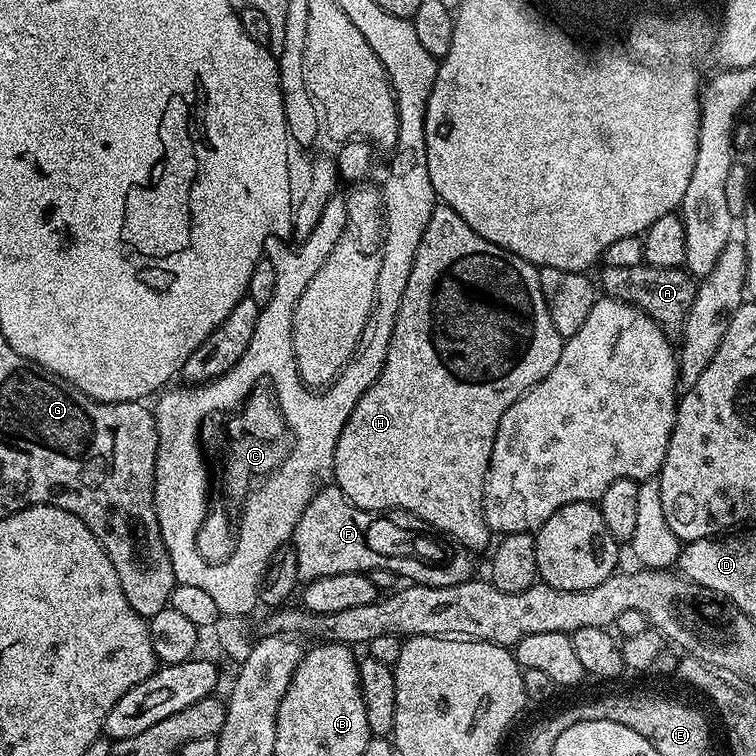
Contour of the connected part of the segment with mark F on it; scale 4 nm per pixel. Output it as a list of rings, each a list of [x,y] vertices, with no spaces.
[[[321,488],[306,510],[302,510],[302,518],[298,518],[298,526],[292,531],[290,543],[298,554],[301,581],[326,578],[330,574],[368,574],[375,568],[385,568],[396,571],[401,578],[413,584],[441,588],[458,586],[477,575],[473,549],[465,544],[445,542],[435,535],[423,536],[388,519],[392,518],[354,506],[340,488]]]

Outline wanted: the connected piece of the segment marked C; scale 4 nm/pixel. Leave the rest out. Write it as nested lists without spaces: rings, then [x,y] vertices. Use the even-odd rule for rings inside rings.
[[[268,374],[256,376],[246,394],[228,408],[208,410],[196,428],[198,466],[204,472],[204,508],[194,530],[194,550],[206,566],[224,566],[238,550],[248,502],[266,488],[266,484],[286,468],[286,462],[298,452],[298,440],[292,426],[284,420],[284,406],[272,392]]]

